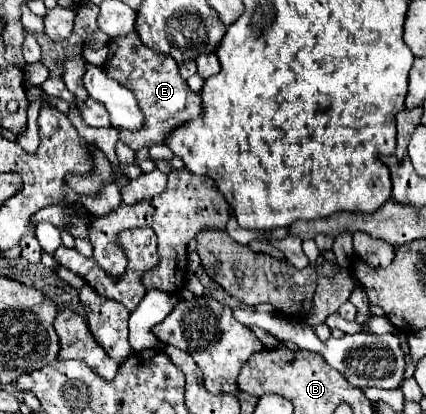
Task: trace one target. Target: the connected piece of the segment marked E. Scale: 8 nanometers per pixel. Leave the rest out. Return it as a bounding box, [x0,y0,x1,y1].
[104,32,202,150]

